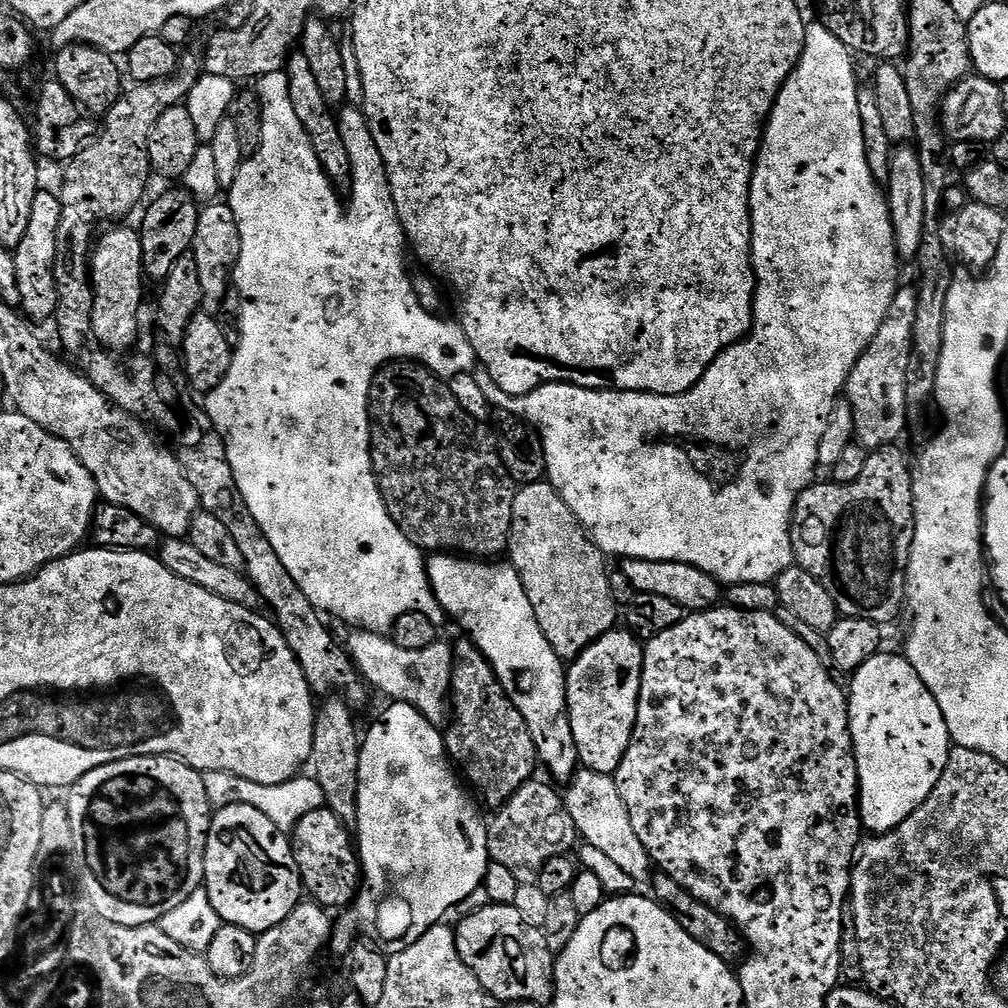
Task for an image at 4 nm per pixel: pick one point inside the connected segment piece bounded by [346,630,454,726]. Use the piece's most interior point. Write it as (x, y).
(421, 678)

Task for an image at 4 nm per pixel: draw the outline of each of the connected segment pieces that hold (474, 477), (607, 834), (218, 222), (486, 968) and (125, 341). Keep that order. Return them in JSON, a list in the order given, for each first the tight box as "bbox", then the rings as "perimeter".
[{"bbox":[368,362,518,558],"perimeter":[[[393,362],[385,364],[376,372],[372,379],[372,389],[368,395],[368,418],[372,422],[372,469],[376,472],[376,481],[380,487],[380,493],[384,499],[384,505],[394,518],[394,522],[410,538],[410,542],[416,548],[428,554],[463,554],[468,558],[496,558],[499,552],[503,553],[508,546],[510,538],[510,526],[514,514],[514,498],[518,491],[515,480],[510,478],[506,470],[504,460],[500,456],[498,436],[491,432],[489,426],[483,420],[470,418],[462,406],[458,406],[458,398],[448,389],[447,383],[441,377],[436,376],[423,364],[415,362]]]},{"bbox":[563,770,654,882],"perimeter":[[[580,770],[572,777],[567,788],[568,792],[563,793],[564,804],[568,807],[579,839],[602,850],[602,854],[606,854],[621,870],[630,874],[633,882],[647,881],[654,865],[642,842],[638,842],[634,826],[630,826],[630,814],[626,814],[626,802],[622,802],[622,794],[618,794],[615,779],[597,772]]]},{"bbox":[192,202,242,314],"perimeter":[[[208,202],[201,207],[198,230],[194,234],[192,261],[198,266],[198,280],[202,282],[200,307],[209,314],[223,309],[224,299],[234,284],[236,263],[242,250],[242,238],[238,234],[238,218],[227,202]]]},{"bbox":[455,903,554,1006],"perimeter":[[[485,903],[485,908],[472,912],[460,925],[455,925],[458,954],[462,954],[462,962],[470,966],[474,978],[484,987],[485,993],[496,1000],[511,1002],[529,1000],[538,1006],[544,1006],[554,995],[554,954],[546,946],[546,938],[538,928],[526,926],[522,914],[510,904]]]},{"bbox":[90,226,146,350],"perimeter":[[[112,226],[108,230],[95,241],[90,257],[94,294],[92,336],[105,349],[120,350],[116,348],[134,347],[140,336],[140,307],[144,304],[146,277],[139,232],[125,226]]]}]

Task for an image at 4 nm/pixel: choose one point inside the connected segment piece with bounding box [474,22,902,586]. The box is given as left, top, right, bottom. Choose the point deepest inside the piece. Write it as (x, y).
(710, 477)

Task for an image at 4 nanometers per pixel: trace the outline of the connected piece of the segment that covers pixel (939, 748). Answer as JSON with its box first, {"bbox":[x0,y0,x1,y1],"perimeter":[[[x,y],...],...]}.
{"bbox":[846,650,953,833],"perimeter":[[[881,650],[857,672],[851,673],[850,680],[852,685],[846,688],[848,725],[860,779],[860,822],[869,833],[889,832],[906,822],[906,818],[930,798],[938,778],[942,778],[946,770],[948,753],[953,747],[952,738],[948,735],[941,708],[934,702],[934,694],[930,694],[922,678],[918,678],[918,670],[914,670],[907,656],[891,656],[887,650]]]}

